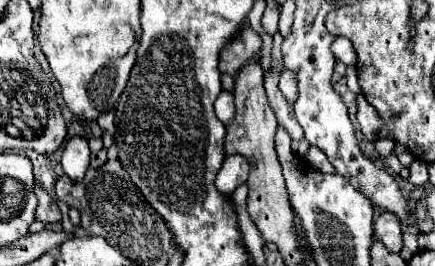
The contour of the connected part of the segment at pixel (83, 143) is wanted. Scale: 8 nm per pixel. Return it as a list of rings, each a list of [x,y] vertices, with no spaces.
[[[71,137],[67,139],[65,143],[65,149],[63,149],[63,159],[61,159],[61,165],[63,165],[63,171],[75,181],[75,183],[81,183],[83,177],[85,177],[85,171],[89,167],[89,143],[85,137]]]

